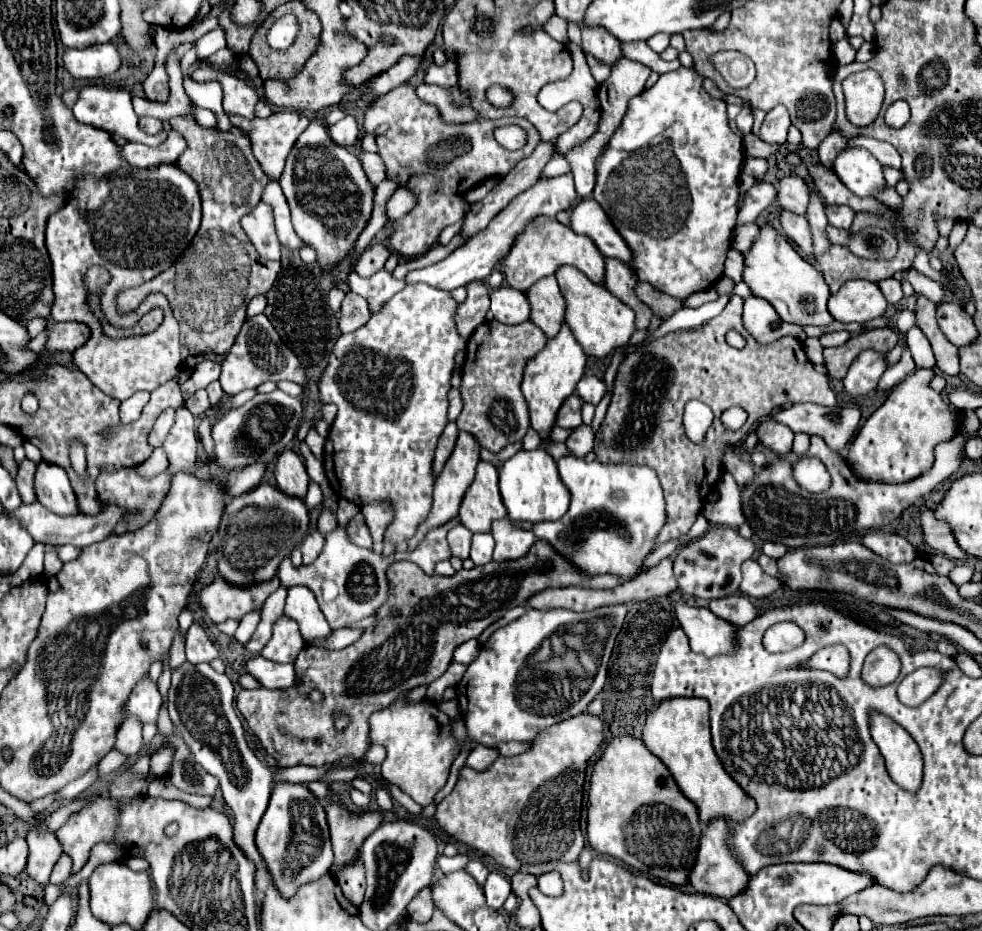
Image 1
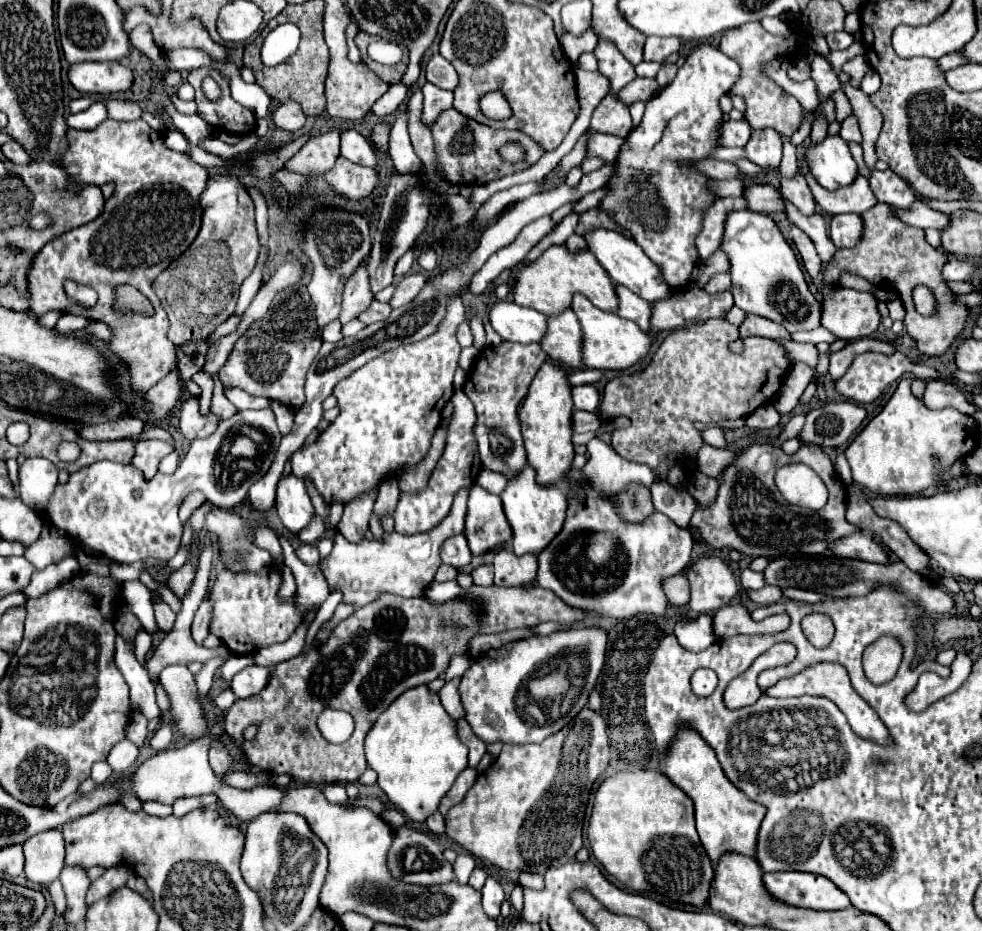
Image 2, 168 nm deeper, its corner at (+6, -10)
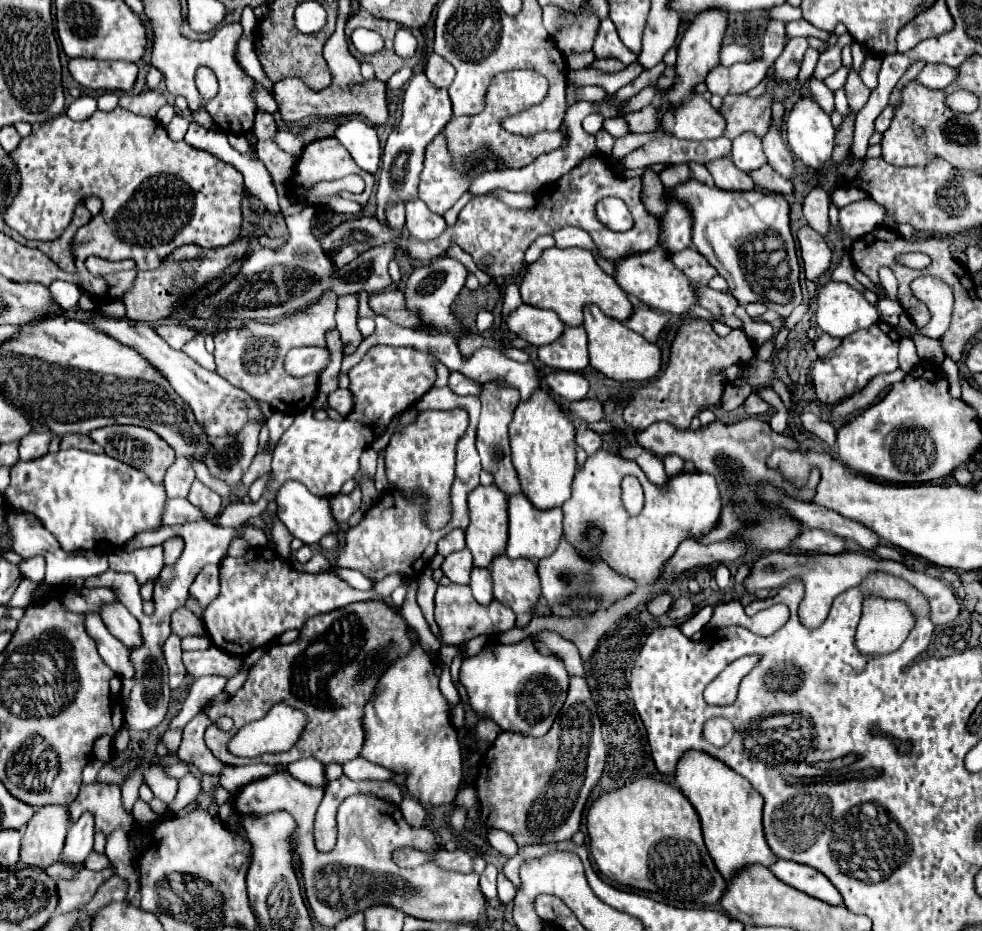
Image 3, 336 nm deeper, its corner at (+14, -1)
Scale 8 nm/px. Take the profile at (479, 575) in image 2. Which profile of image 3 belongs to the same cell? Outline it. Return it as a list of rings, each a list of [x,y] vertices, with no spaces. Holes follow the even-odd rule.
[[[474,569],[470,587],[472,587],[472,593],[480,605],[490,605],[494,601],[492,577],[490,577],[488,569]]]

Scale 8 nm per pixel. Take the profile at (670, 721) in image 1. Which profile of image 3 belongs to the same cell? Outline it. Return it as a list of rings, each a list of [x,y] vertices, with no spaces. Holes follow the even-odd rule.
[[[686,753],[680,759],[674,781],[680,785],[680,791],[686,795],[686,799],[698,809],[708,853],[726,881],[730,881],[744,867],[770,867],[778,861],[764,837],[762,797],[744,777],[740,777],[722,761],[716,761],[714,757],[710,759],[706,753]]]

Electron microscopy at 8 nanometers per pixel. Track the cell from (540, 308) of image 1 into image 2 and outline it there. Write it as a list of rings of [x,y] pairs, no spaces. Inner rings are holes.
[[[566,308],[558,316],[548,318],[546,334],[540,340],[540,348],[552,362],[566,368],[582,368],[580,362],[580,324],[572,308]]]

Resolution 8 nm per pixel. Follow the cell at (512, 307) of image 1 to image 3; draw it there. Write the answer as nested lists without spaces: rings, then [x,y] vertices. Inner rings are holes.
[[[522,303],[510,317],[508,327],[514,335],[526,339],[528,343],[540,347],[554,343],[566,329],[564,321],[556,317],[554,311],[536,309],[532,305]]]

